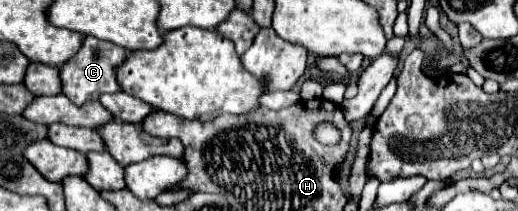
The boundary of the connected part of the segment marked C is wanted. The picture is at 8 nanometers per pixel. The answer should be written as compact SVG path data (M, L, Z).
M84 36L82 46L74 58L70 58L66 64L60 66L60 82L62 82L62 94L68 96L74 104L84 104L88 100L98 100L104 92L118 92L118 82L114 68L124 62L126 50L112 44L98 40L94 36Z

